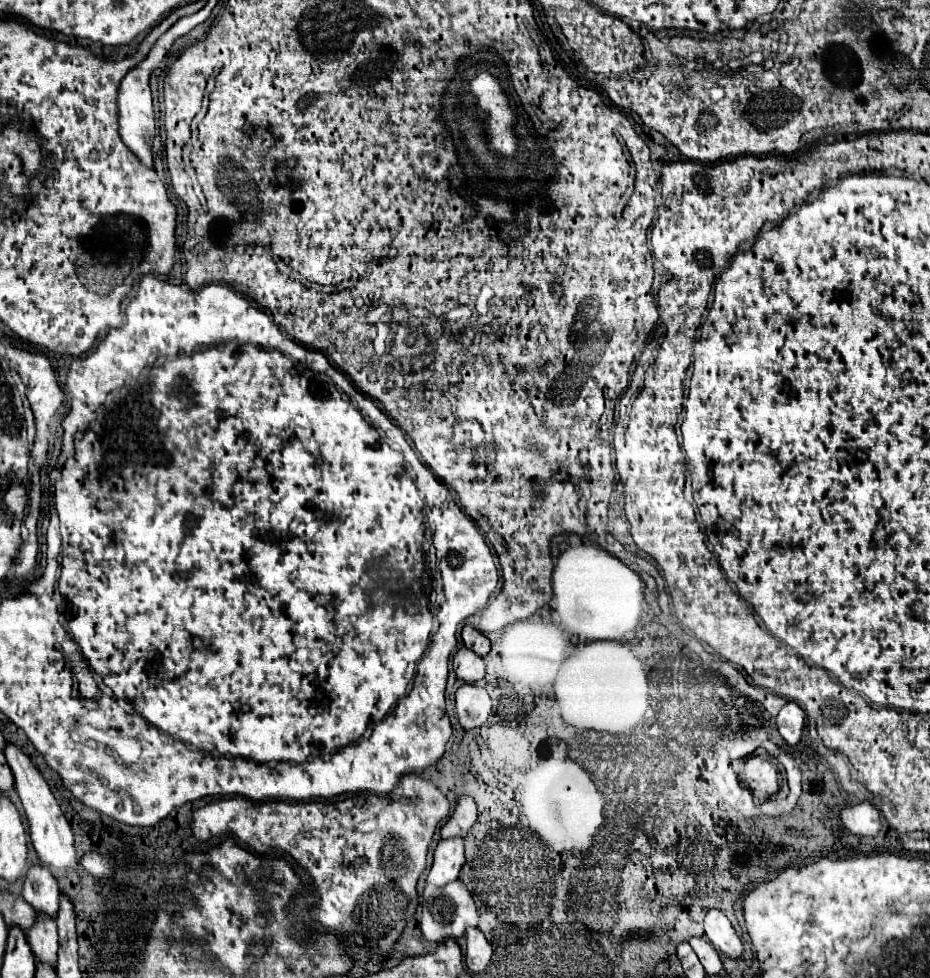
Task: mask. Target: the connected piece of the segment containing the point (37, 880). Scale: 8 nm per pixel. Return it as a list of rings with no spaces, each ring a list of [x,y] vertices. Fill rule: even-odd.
[[[30,866],[28,868],[28,872],[24,876],[22,896],[38,912],[44,912],[44,914],[56,918],[60,890],[58,890],[56,878],[52,876],[52,872],[46,866]]]

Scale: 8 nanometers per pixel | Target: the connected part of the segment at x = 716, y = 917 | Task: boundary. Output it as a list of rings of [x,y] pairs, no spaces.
[[[710,908],[704,918],[704,930],[716,950],[724,952],[730,958],[742,956],[742,952],[744,952],[742,940],[738,938],[736,930],[732,928],[732,924],[724,912],[720,912],[718,908]]]

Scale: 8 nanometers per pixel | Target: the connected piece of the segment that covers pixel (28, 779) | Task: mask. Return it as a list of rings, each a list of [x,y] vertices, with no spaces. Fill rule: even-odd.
[[[6,742],[4,756],[8,766],[12,768],[14,774],[14,788],[24,804],[24,812],[30,824],[30,836],[34,842],[34,848],[40,856],[40,862],[50,866],[50,868],[74,868],[76,866],[76,852],[74,852],[74,836],[70,830],[70,824],[66,822],[54,794],[50,792],[46,780],[42,778],[40,770],[32,764],[30,756],[24,754],[18,746]]]

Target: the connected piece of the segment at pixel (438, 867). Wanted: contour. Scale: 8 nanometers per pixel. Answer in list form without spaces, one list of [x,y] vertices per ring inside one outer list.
[[[460,836],[440,840],[434,848],[434,862],[426,880],[434,886],[444,886],[458,878],[462,864],[464,864],[464,840]]]

